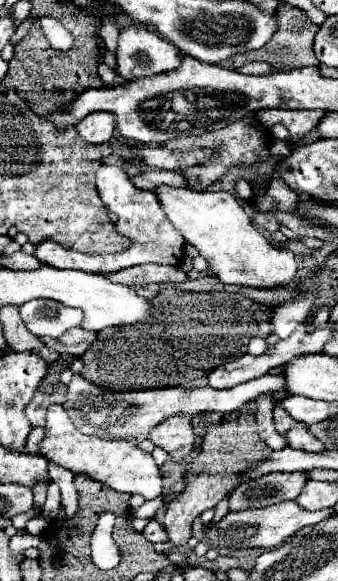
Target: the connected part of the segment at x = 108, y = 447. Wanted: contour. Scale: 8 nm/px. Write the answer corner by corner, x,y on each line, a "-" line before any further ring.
60,404
48,408
44,440
40,442
40,454
44,454
50,462
56,462
62,468
68,468
74,474
86,474
112,490
126,494
142,494
146,500
158,498
162,492
162,474
154,464
152,454
142,452
138,446
130,446
126,440
100,440
96,436
86,436
78,432
72,420
66,416
66,410

